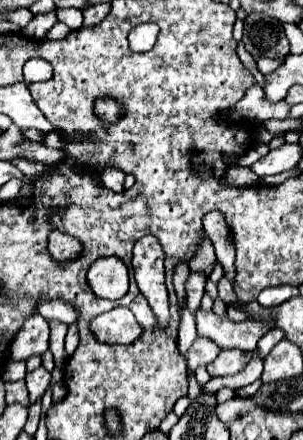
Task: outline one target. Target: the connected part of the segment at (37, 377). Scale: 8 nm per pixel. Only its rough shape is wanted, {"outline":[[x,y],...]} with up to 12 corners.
{"outline":[[41,368],[27,372],[31,404],[49,388],[51,372]]}

